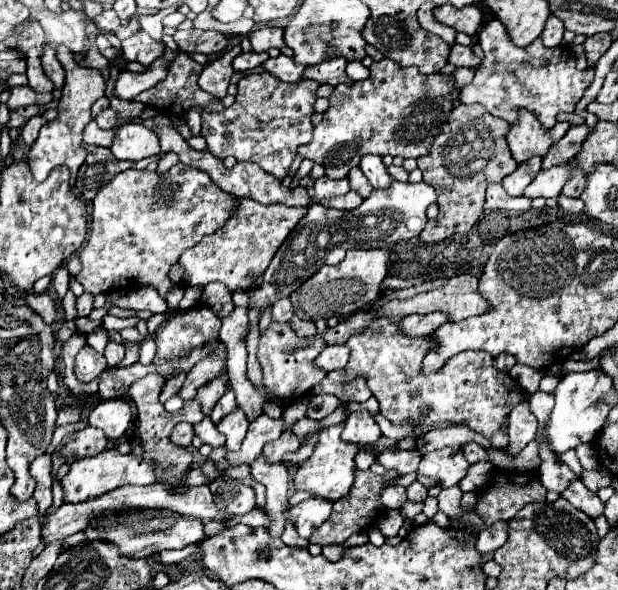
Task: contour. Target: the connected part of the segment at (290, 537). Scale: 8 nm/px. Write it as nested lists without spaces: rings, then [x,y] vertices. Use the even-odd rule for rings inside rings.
[[[287,505],[287,509],[285,509],[285,513],[283,513],[283,517],[285,517],[285,529],[283,529],[283,535],[281,535],[283,543],[285,543],[285,545],[291,545],[291,547],[307,547],[309,541],[299,537],[299,533],[295,531],[295,525],[291,525],[291,517],[289,517],[287,511],[289,511],[289,505]]]

